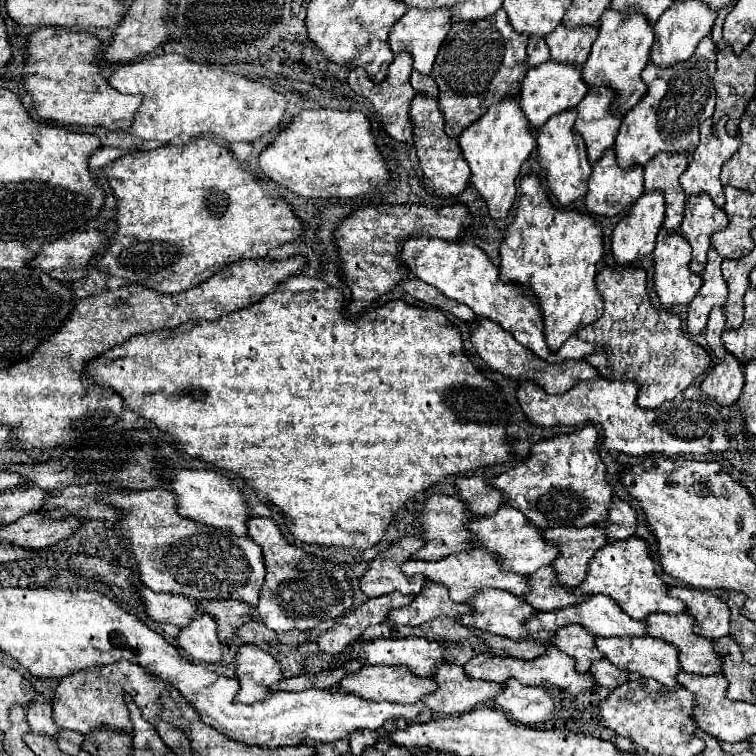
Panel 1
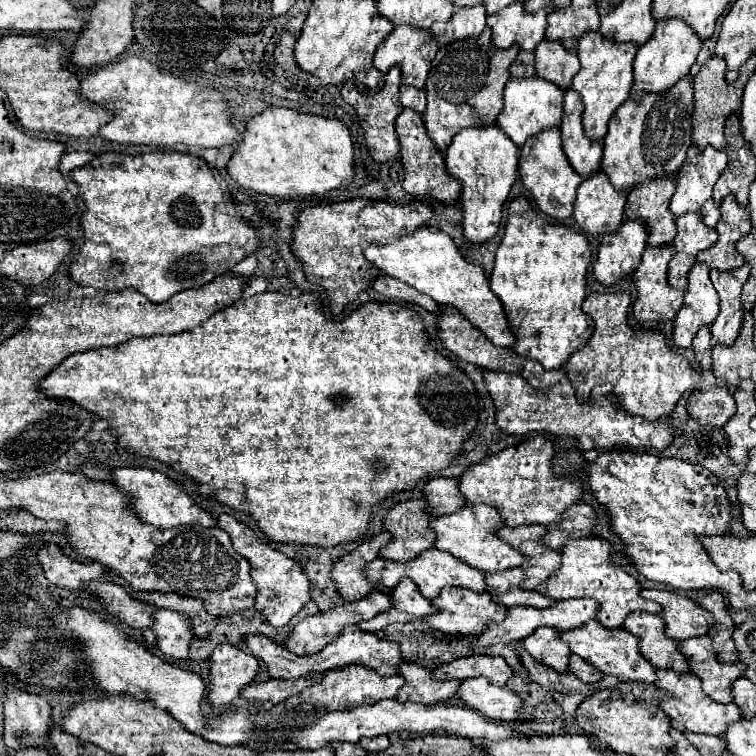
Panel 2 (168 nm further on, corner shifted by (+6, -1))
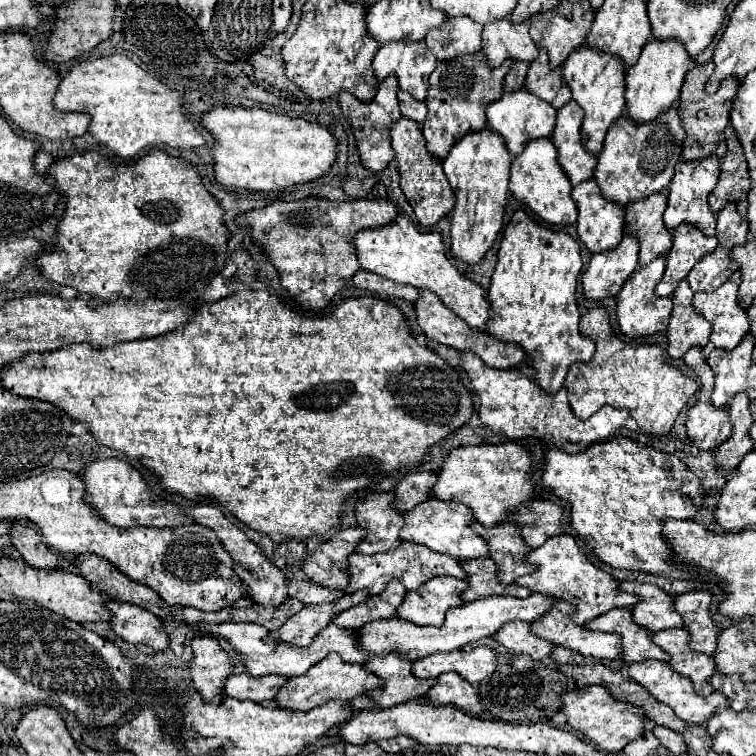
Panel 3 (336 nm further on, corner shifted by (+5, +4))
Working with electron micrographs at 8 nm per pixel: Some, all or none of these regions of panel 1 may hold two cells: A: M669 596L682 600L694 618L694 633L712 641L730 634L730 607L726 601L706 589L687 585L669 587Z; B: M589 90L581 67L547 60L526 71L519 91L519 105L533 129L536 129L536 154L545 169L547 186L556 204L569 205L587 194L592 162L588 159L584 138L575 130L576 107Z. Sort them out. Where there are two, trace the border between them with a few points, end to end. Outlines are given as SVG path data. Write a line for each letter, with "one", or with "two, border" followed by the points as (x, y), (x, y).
A: one
B: two, border (575, 107), (555, 113), (536, 129)

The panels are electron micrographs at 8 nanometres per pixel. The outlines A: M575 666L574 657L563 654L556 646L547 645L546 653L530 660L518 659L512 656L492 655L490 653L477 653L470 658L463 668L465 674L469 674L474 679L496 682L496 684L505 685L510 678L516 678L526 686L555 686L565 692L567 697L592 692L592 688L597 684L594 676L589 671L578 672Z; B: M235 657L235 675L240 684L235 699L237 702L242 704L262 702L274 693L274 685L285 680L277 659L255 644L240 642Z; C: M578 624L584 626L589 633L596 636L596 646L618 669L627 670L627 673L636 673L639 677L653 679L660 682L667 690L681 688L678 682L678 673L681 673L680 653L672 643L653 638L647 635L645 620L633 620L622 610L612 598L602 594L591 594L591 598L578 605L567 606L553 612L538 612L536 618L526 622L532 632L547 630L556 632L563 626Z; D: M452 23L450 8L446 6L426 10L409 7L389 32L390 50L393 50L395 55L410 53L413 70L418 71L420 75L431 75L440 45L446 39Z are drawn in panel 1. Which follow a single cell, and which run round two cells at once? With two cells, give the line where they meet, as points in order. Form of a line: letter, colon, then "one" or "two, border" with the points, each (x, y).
A: one
B: one
C: two, border (647, 635), (621, 636), (596, 636)
D: one

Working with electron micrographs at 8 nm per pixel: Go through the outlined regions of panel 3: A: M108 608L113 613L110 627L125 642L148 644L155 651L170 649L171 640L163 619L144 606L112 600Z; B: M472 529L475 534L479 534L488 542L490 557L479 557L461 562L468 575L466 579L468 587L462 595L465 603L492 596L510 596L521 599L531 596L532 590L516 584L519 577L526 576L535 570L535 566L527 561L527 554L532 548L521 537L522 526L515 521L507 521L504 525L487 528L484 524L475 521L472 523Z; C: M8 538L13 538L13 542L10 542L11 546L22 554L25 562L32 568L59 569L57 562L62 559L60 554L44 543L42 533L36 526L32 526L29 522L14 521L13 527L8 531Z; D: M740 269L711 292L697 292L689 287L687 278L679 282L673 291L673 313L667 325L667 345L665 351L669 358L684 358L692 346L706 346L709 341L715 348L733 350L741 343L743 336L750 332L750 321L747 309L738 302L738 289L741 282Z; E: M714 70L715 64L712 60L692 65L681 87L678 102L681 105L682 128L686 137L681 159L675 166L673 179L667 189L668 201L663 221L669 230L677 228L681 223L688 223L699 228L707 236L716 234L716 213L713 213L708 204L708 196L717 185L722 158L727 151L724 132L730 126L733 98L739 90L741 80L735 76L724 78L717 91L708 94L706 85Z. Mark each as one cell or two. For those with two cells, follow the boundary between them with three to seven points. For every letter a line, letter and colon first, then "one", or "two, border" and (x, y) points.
A: one
B: two, border (491, 556), (498, 567), (497, 577), (504, 584), (515, 583)
C: one
D: two, border (695, 293), (692, 298), (692, 304), (712, 324), (710, 340)
E: two, border (681, 159), (699, 159), (712, 154), (717, 155), (721, 159)

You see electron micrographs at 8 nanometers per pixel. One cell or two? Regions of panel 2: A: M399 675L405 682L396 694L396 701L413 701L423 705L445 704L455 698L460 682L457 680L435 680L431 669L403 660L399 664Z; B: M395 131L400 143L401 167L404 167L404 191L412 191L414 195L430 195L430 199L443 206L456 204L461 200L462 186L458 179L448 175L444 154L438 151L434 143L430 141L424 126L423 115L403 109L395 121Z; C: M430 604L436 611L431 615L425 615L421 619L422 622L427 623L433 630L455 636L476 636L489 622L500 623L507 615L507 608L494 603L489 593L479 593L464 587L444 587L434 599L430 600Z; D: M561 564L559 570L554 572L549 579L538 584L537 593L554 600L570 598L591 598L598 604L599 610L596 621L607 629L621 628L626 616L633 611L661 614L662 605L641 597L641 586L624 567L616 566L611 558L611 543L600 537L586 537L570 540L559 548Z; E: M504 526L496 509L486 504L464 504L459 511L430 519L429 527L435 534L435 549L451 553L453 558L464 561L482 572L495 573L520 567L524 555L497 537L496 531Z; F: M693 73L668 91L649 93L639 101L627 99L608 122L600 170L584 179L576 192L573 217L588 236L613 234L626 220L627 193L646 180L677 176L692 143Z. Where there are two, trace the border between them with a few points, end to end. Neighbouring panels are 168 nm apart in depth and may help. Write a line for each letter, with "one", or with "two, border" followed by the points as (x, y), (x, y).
A: one
B: one
C: one
D: one
E: one
F: two, border (601, 169), (609, 182), (617, 190), (626, 194)

